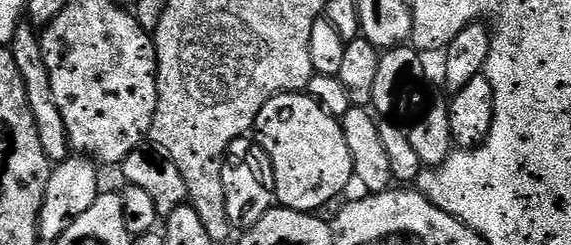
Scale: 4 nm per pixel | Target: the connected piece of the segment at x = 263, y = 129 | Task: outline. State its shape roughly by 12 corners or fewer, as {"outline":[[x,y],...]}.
{"outline":[[306,93],[253,128],[278,206],[315,213],[353,183],[343,124]]}

